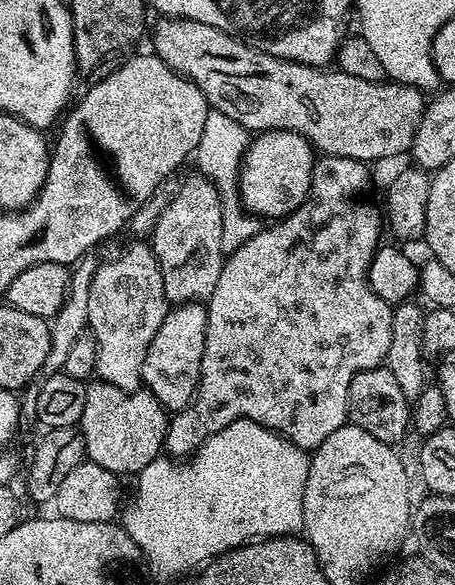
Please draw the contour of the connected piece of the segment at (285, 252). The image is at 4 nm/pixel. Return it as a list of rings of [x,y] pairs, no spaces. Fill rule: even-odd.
[[[323,155],[316,158],[315,168],[311,174],[311,191],[307,199],[292,215],[285,215],[282,219],[264,226],[253,238],[247,239],[236,251],[230,252],[223,260],[221,277],[217,277],[217,285],[213,289],[211,298],[206,300],[207,332],[205,333],[205,353],[201,357],[201,377],[199,387],[195,390],[195,401],[183,411],[176,411],[170,416],[167,424],[167,441],[165,451],[171,457],[190,457],[213,433],[225,429],[238,419],[248,419],[277,431],[284,439],[297,445],[305,452],[312,452],[329,437],[329,433],[337,433],[337,429],[348,426],[347,402],[349,401],[349,385],[357,373],[365,369],[380,366],[389,353],[391,340],[391,326],[393,325],[392,304],[381,301],[377,293],[369,285],[369,265],[373,261],[375,252],[381,246],[383,231],[385,235],[385,219],[381,214],[381,207],[371,200],[371,175],[368,164],[350,159],[349,157],[333,157]]]

